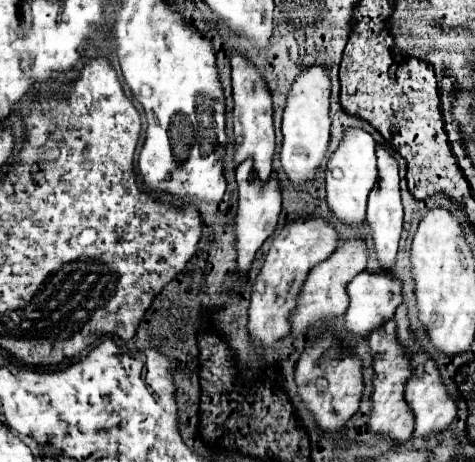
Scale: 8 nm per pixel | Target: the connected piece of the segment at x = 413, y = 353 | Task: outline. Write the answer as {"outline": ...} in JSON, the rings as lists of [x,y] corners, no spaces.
{"outline":[[[404,304],[398,306],[394,320],[396,320],[398,344],[404,348],[406,356],[410,358],[410,364],[412,364],[412,374],[410,374],[406,386],[404,386],[404,398],[414,412],[414,434],[412,434],[412,438],[428,438],[432,434],[438,434],[438,430],[446,430],[446,426],[450,426],[450,422],[456,418],[456,404],[452,402],[444,384],[440,382],[440,374],[438,374],[436,364],[432,360],[428,360],[424,354],[418,352],[414,338],[408,330],[408,318],[406,318],[406,306]]]}

